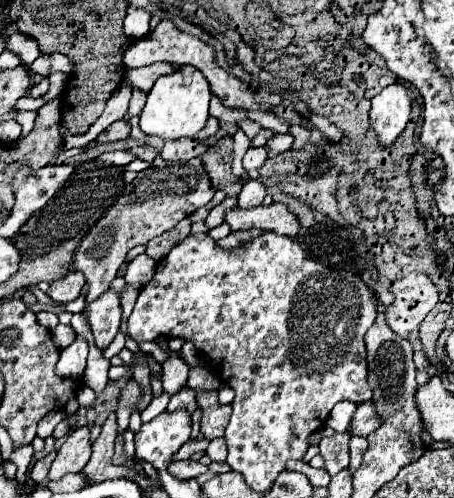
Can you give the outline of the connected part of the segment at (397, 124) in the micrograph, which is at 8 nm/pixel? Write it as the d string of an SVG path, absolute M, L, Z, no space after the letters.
M402 83L388 85L372 99L370 121L382 147L390 147L390 143L394 143L404 131L410 119L410 105L410 89L406 89Z

